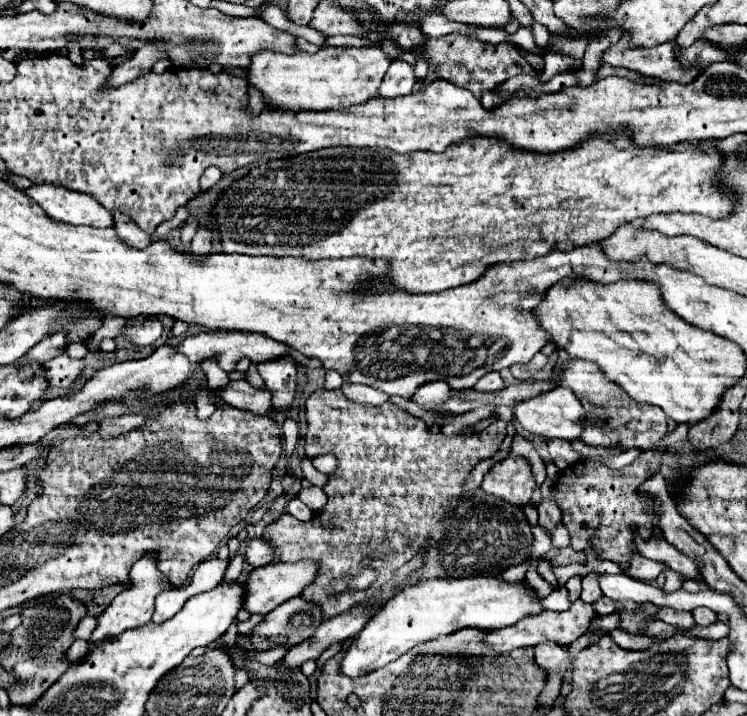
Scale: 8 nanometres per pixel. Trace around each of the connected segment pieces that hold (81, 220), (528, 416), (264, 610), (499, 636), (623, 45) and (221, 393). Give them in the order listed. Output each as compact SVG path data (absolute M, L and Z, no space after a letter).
M32 184L24 194L38 202L56 222L94 228L108 228L114 224L112 214L92 194L68 190L60 184Z
M556 386L556 388L548 390L548 392L542 392L538 396L534 396L534 398L516 402L512 406L512 412L514 412L516 422L526 432L540 434L540 436L546 436L546 438L562 438L562 440L578 440L580 438L580 432L582 432L580 422L584 418L584 410L582 410L582 404L574 396L572 390Z
M274 562L274 564L266 564L260 568L252 568L246 574L244 580L244 602L242 608L248 610L250 614L268 614L270 610L274 610L278 604L300 596L302 590L308 586L308 582L314 580L314 576L318 574L318 564L316 562Z
M580 598L572 604L570 610L566 612L552 612L552 610L540 610L538 614L528 614L522 620L518 620L514 626L506 626L506 628L498 628L498 630L484 630L482 632L482 644L496 650L498 654L502 652L510 652L514 648L520 646L534 646L538 642L558 642L558 644L570 644L574 642L578 636L582 636L588 630L588 624L594 616L594 608L588 602L582 602Z
M625 32L620 40L606 49L604 60L612 66L636 70L646 76L658 76L666 82L692 82L700 74L698 68L682 70L674 56L674 42L664 42L652 48L630 48L630 34Z
M234 380L224 388L218 388L214 394L218 394L218 398L222 398L226 404L240 410L250 410L254 414L268 414L272 410L270 392L258 390L246 380Z

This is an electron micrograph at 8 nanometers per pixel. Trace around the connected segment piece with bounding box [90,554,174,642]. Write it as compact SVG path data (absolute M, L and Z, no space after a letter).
M144 554L130 570L130 586L126 590L122 590L112 602L110 606L102 612L102 616L98 618L98 626L92 632L92 642L102 640L106 636L118 636L130 628L137 628L151 621L154 613L154 602L156 596L160 592L166 592L174 588L170 584L170 580L160 572L158 568L158 554Z

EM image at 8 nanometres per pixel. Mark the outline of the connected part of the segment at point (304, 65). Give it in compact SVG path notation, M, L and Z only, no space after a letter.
M328 48L316 54L278 54L262 50L250 58L246 80L262 92L266 108L282 112L350 108L376 96L392 60L380 48Z

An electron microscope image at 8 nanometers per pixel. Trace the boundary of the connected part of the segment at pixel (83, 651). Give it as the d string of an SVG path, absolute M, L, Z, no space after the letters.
M74 640L74 644L64 652L64 658L66 658L66 662L70 666L76 666L76 664L80 664L88 656L88 652L90 652L90 644L88 642Z

